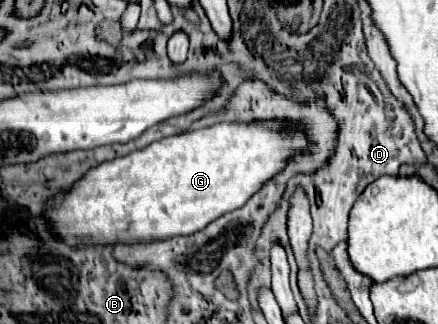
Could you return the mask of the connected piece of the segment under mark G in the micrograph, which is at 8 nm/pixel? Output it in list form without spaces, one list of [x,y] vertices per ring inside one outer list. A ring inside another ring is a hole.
[[[265,119],[249,123],[217,123],[213,127],[163,137],[141,151],[107,161],[91,169],[71,191],[57,195],[51,203],[51,223],[67,243],[91,239],[91,243],[139,243],[191,235],[225,213],[243,207],[269,179],[277,177],[295,155],[311,151],[311,139],[303,123],[289,119]]]

